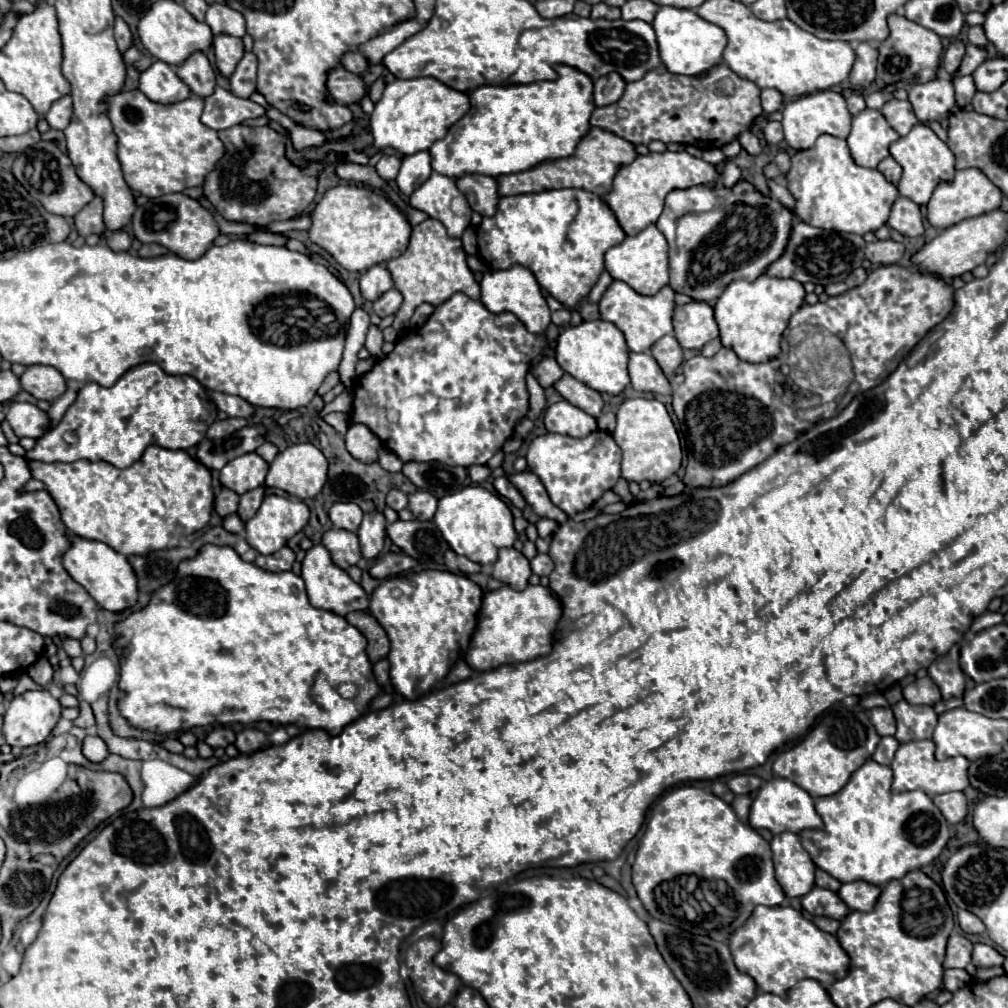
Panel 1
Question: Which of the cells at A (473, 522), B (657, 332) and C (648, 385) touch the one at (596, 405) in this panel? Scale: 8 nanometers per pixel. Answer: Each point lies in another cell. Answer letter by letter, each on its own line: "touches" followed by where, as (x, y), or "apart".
A: apart
B: apart
C: apart

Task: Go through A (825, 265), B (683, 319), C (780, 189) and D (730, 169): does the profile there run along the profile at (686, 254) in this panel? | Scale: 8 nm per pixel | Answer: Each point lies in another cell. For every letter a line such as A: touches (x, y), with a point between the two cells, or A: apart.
A: touches (784, 248)
B: touches (703, 301)
C: touches (779, 201)
D: touches (732, 185)

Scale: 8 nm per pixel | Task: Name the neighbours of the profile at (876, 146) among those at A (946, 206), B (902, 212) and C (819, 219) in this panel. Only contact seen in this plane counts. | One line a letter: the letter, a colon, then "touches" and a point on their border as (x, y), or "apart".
A: apart
B: apart
C: touches (853, 158)

